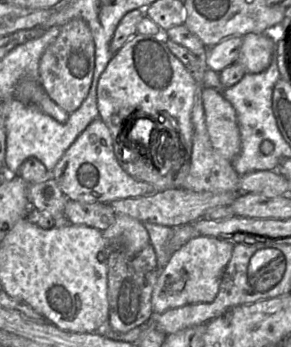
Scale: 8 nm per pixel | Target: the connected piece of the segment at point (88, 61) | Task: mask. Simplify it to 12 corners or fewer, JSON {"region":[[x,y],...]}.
{"region":[[88,24],[59,29],[39,62],[39,81],[70,114],[92,84]]}

